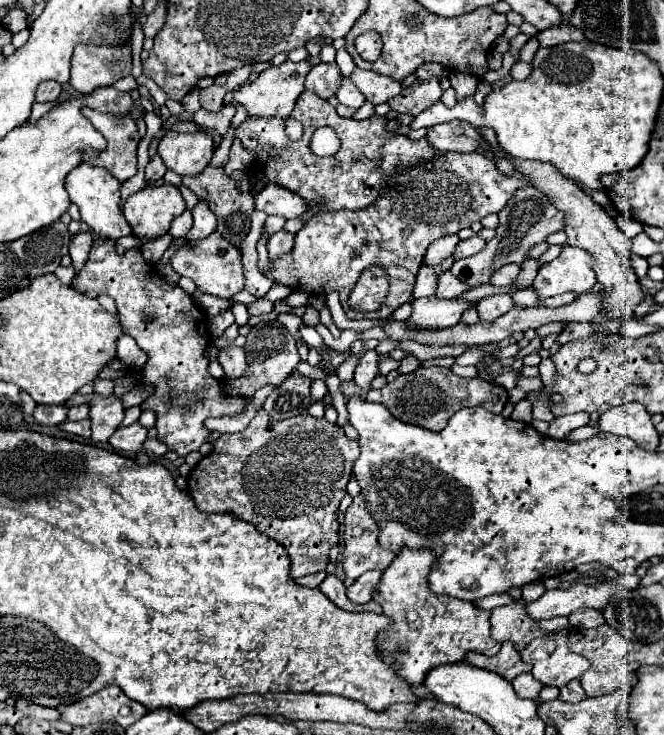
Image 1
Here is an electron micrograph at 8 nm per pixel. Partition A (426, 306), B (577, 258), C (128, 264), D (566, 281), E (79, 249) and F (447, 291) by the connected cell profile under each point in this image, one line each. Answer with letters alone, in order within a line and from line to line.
A
B D
C
E
F

